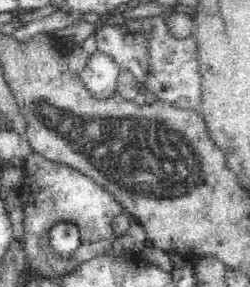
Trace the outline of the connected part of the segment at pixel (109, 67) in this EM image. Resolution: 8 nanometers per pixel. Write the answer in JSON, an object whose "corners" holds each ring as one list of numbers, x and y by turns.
{"corners":[[96,51,88,56,87,64,80,77,87,89,96,98,112,98,117,90,121,70,114,59]]}

